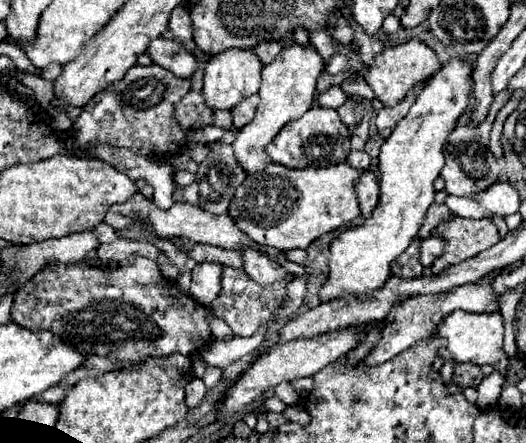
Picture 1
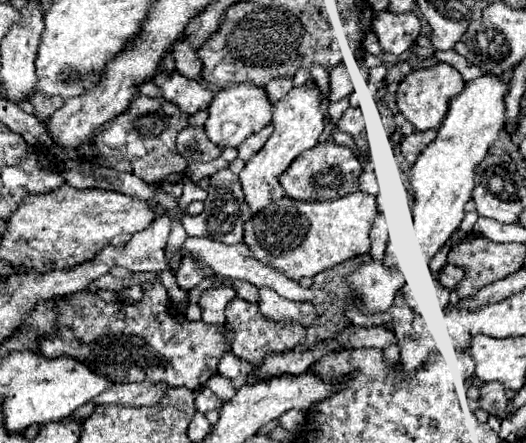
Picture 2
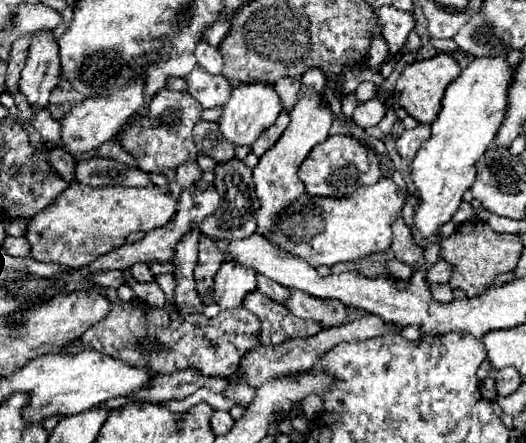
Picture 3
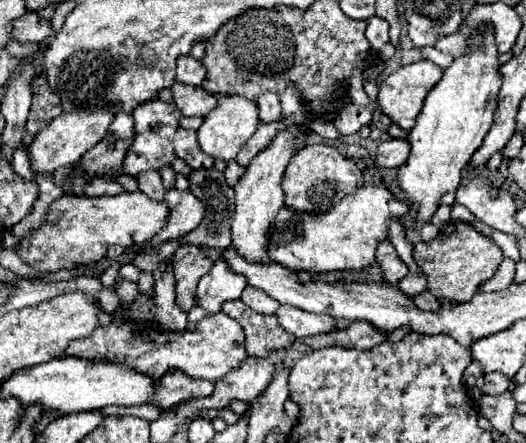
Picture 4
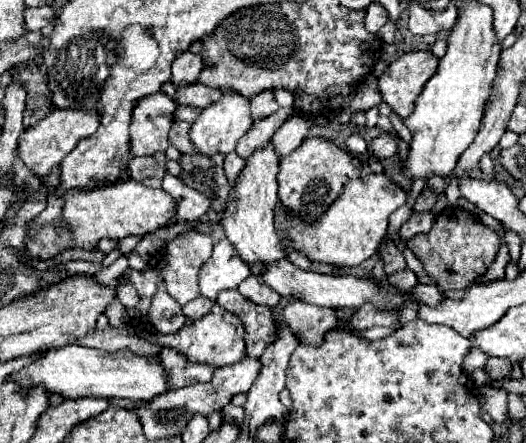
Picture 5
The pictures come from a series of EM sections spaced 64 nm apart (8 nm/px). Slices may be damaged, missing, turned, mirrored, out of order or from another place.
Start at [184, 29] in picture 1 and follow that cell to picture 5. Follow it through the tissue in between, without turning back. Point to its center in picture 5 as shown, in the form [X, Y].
[187, 68]

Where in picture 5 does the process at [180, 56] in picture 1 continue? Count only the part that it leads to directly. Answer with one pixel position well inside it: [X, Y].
[198, 95]

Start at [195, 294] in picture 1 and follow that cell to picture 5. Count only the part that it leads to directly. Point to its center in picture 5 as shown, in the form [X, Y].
[226, 270]

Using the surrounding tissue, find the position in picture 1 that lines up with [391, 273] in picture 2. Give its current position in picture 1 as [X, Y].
[383, 242]

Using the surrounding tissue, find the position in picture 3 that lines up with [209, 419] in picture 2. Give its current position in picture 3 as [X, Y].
[236, 410]

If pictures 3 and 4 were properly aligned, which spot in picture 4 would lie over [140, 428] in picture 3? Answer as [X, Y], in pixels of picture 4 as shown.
[122, 438]

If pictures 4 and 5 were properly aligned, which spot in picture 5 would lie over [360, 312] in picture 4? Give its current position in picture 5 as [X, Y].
[356, 302]

